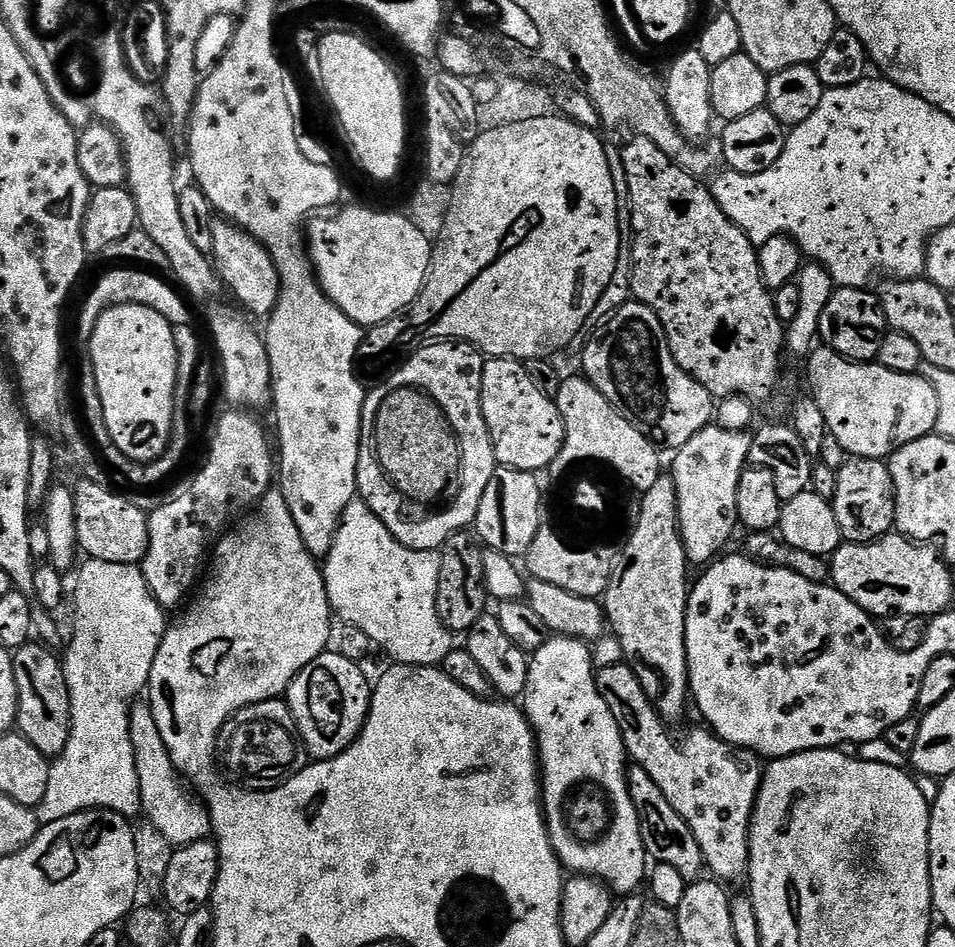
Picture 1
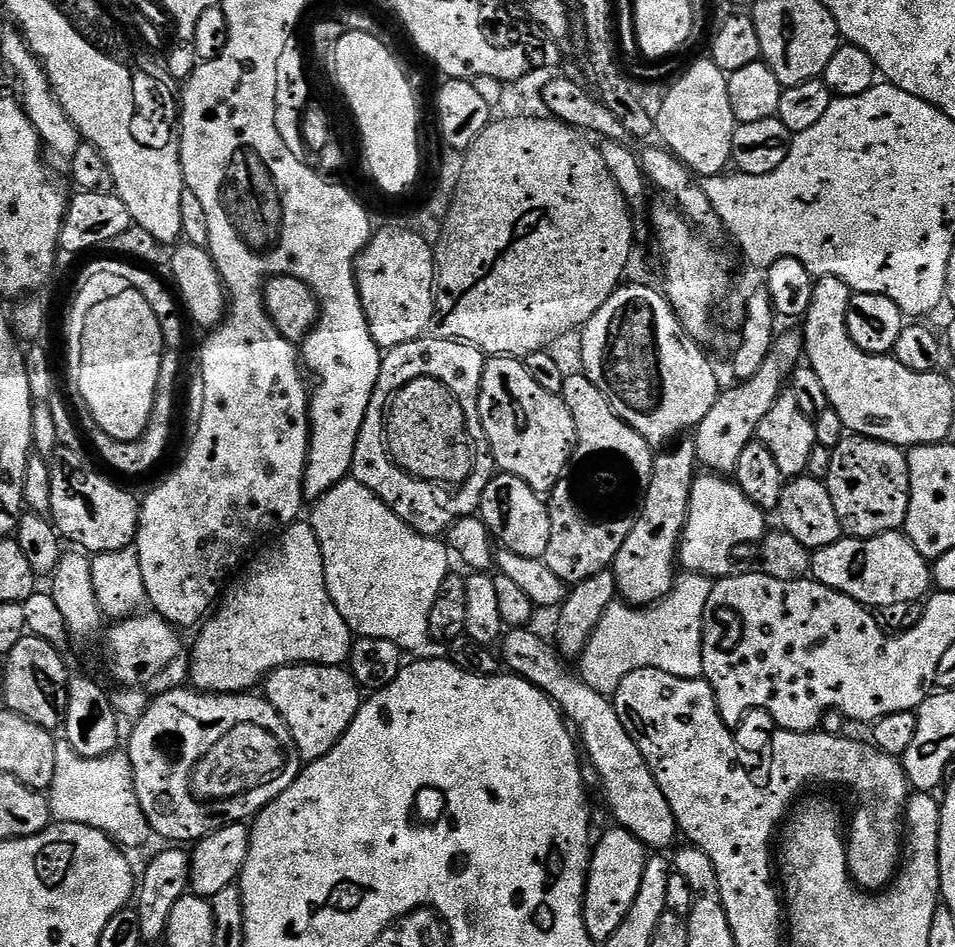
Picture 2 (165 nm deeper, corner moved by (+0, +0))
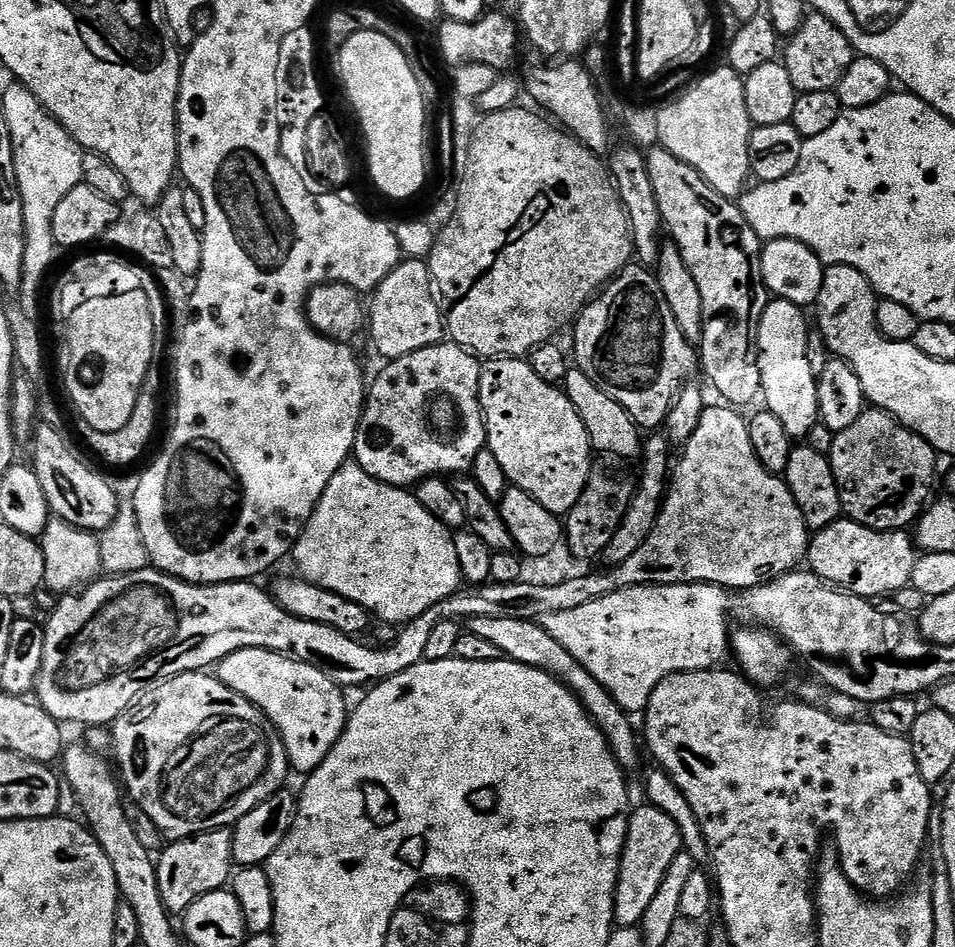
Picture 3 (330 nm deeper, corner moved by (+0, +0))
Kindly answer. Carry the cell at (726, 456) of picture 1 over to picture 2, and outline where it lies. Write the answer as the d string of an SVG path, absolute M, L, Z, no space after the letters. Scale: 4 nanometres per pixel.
M781 331L776 341L770 346L770 354L766 354L766 362L758 369L758 374L749 380L733 383L733 388L725 387L720 396L710 406L710 414L702 418L702 422L694 429L696 442L696 458L704 464L709 473L732 474L738 466L738 457L746 446L757 439L759 423L766 417L775 404L775 400L785 391L784 383L788 375L796 368L796 359L804 356L803 331Z

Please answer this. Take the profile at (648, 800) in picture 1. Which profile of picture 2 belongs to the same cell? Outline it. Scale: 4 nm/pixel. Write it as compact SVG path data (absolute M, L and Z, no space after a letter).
M525 626L505 631L498 644L503 667L511 675L529 680L535 688L542 689L570 721L587 763L589 760L593 770L600 775L600 788L616 819L613 821L634 834L634 838L642 841L649 850L671 849L677 843L676 836L678 840L674 810L670 810L666 794L662 794L658 782L654 782L654 774L646 758L642 758L642 750L638 750L638 746L634 746L634 738L626 734L626 726L622 726L622 718L618 718L618 710L614 710L609 697L598 694L598 690L590 690L590 686L586 686L586 682L575 671L568 672L564 665L567 663L559 651L532 630Z

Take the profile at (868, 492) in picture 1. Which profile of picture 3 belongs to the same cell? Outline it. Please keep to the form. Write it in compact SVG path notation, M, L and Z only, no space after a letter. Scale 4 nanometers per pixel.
M864 410L854 426L846 426L846 430L831 437L832 449L827 449L826 452L837 498L840 499L841 513L872 532L895 532L915 525L929 499L928 487L932 484L932 467L935 466L937 457L928 450L911 452L900 441L899 434L901 435L897 425L889 417L876 410Z

